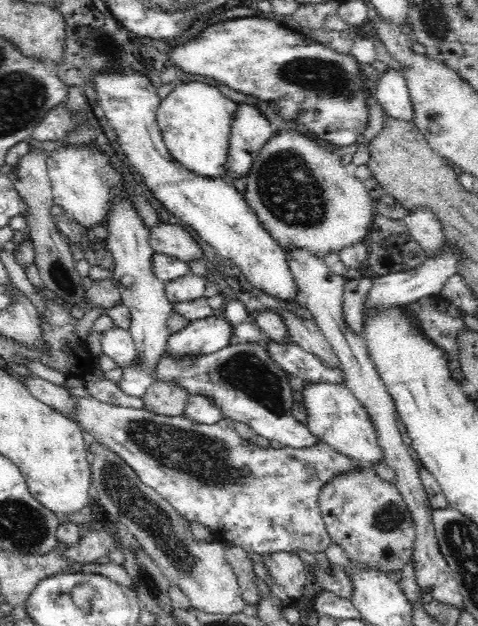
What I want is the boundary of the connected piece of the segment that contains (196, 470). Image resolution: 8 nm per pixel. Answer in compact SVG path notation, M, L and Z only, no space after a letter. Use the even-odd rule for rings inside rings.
M77 396L74 421L84 427L87 437L99 442L135 470L144 485L153 488L187 521L200 522L211 532L224 536L247 553L260 555L304 550L314 555L333 547L329 532L322 520L318 495L332 477L357 471L364 464L348 458L325 442L318 441L302 449L284 446L261 447L242 438L235 426L225 419L206 425L194 424L184 415L164 417L143 408L126 408L99 402L94 397Z

